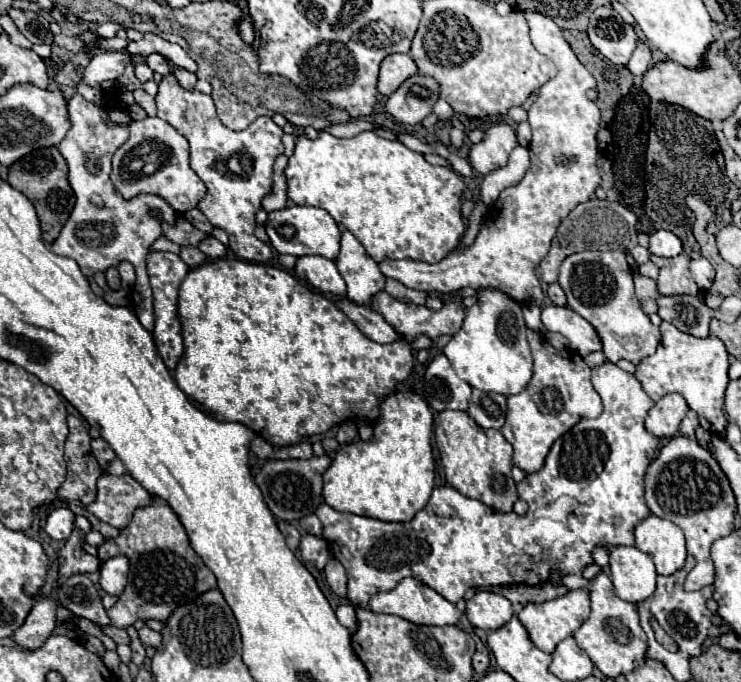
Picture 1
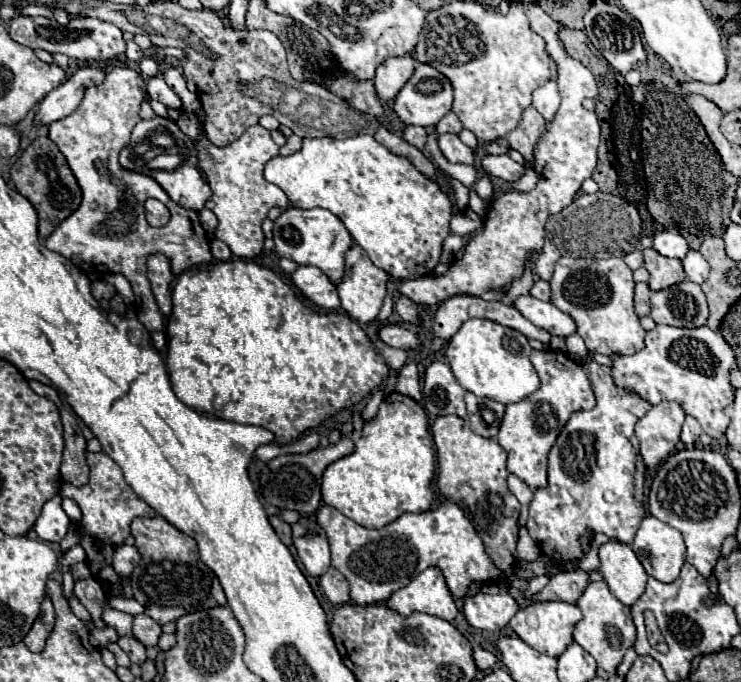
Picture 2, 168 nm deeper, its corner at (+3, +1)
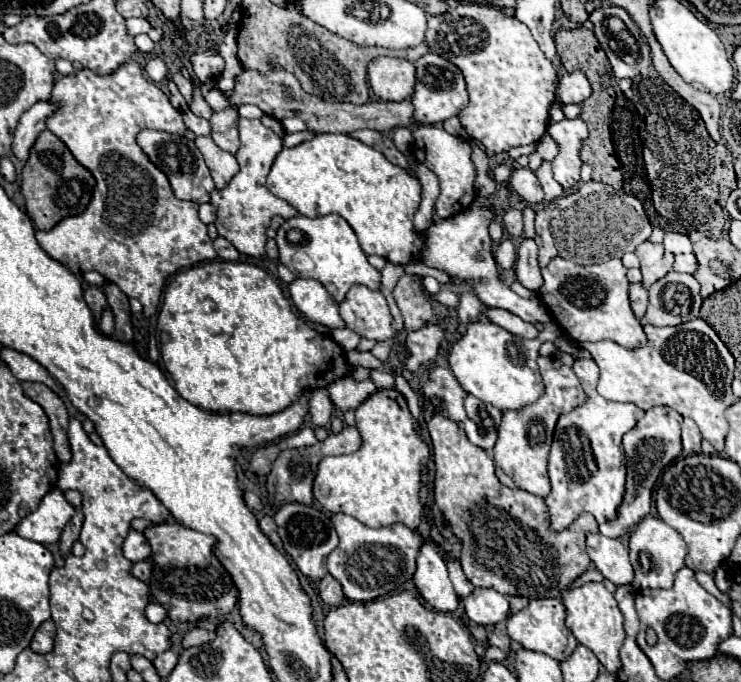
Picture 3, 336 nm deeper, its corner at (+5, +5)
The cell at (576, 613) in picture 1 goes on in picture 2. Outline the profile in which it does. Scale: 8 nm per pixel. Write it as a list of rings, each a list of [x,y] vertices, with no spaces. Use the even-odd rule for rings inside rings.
[[[538,602],[538,604],[532,604],[524,610],[518,610],[516,616],[510,620],[510,628],[514,630],[514,634],[518,638],[522,638],[534,650],[558,658],[564,652],[564,648],[568,648],[568,644],[572,642],[572,630],[580,620],[582,620],[582,612],[576,604]]]

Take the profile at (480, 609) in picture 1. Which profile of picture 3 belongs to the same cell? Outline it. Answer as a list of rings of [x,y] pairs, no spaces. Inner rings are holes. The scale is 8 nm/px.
[[[476,588],[468,598],[464,598],[464,610],[468,618],[480,626],[494,626],[510,614],[510,606],[504,594],[492,588]]]

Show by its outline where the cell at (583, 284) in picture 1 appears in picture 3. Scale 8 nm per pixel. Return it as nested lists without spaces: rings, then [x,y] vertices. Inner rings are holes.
[[[554,258],[546,268],[542,268],[544,284],[538,290],[542,302],[550,308],[552,316],[560,328],[576,342],[598,342],[612,340],[624,348],[640,348],[646,344],[646,334],[642,324],[636,320],[630,298],[626,266],[620,258],[612,258],[602,264],[580,266],[572,260]]]

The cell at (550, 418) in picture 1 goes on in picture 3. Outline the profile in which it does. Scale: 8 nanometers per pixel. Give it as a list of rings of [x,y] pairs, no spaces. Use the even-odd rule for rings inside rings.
[[[538,356],[538,366],[540,366],[542,380],[544,380],[544,394],[534,404],[528,404],[520,410],[504,412],[492,456],[494,456],[494,464],[502,468],[516,482],[520,490],[526,490],[536,496],[548,496],[550,480],[546,472],[546,458],[548,458],[548,450],[552,444],[554,426],[562,412],[570,412],[576,406],[586,402],[586,392],[582,390],[582,384],[578,376],[574,374],[574,370],[562,364],[560,358]]]

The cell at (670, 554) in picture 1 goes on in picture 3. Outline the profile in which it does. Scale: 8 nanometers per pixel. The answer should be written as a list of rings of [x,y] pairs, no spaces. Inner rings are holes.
[[[646,516],[638,522],[636,530],[630,532],[630,562],[634,566],[634,582],[632,586],[636,590],[642,588],[670,588],[674,584],[676,572],[684,566],[684,556],[686,556],[686,542],[682,536],[662,522],[660,518]]]

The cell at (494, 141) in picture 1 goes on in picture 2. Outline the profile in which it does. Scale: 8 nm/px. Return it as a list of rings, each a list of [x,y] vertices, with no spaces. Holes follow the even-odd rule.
[[[484,156],[482,166],[490,176],[502,178],[510,184],[516,182],[524,174],[524,166],[514,162],[510,156]]]

